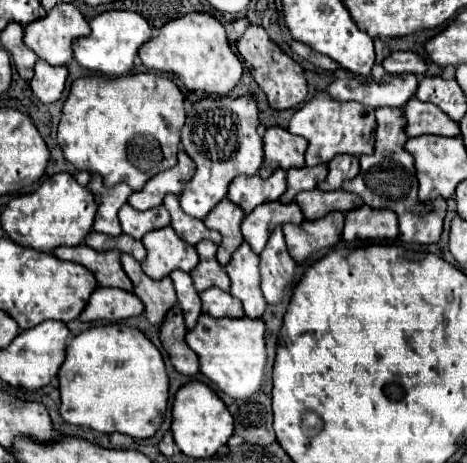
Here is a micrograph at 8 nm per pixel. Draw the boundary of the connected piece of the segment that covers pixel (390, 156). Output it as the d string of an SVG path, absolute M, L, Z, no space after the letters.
M392 107L376 109L376 119L378 119L378 129L376 129L374 153L360 157L358 177L346 181L342 185L342 189L348 193L360 195L362 201L372 209L394 211L398 215L400 241L420 243L420 245L436 243L442 235L442 225L444 225L444 217L446 217L446 200L438 197L437 201L422 203L418 199L418 180L416 169L414 169L414 159L404 149L404 141L408 137L404 135L402 109L392 109Z

